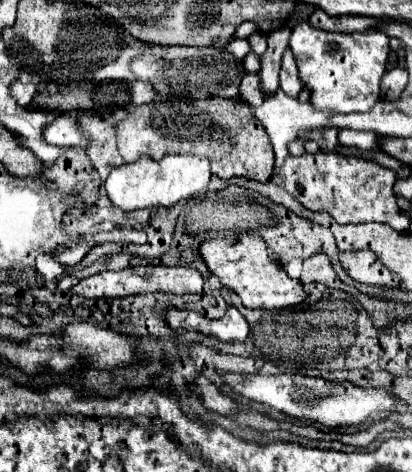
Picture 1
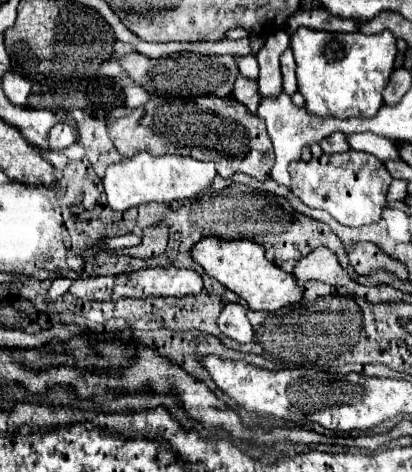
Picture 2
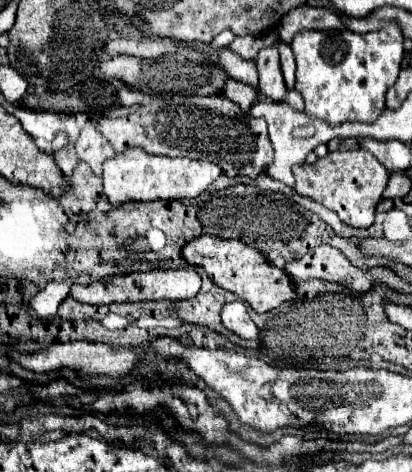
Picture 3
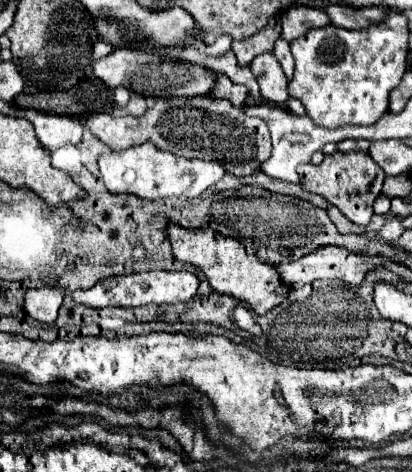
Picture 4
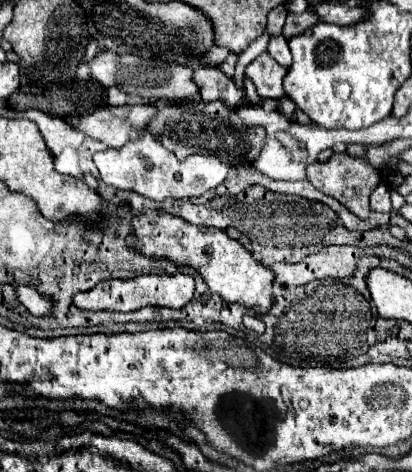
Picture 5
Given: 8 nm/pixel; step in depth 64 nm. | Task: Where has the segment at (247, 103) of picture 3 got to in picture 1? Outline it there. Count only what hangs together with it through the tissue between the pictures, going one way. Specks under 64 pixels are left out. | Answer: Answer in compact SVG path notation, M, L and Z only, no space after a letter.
M246 74L242 78L240 96L250 108L256 108L264 102L264 92L260 92L260 76L258 74Z

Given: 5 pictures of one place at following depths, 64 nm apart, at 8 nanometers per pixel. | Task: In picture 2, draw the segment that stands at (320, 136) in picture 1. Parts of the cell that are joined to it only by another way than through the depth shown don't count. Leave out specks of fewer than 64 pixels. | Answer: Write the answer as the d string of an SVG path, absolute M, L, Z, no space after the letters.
M334 132L328 136L328 140L320 142L322 152L346 152L348 144L346 144L346 136L342 132Z

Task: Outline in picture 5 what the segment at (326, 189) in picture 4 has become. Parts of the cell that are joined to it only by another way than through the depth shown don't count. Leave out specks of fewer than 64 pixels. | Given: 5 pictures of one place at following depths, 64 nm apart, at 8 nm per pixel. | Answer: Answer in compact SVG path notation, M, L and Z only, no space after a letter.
M332 154L326 162L316 162L312 166L306 168L306 178L308 182L312 182L320 192L324 192L326 196L332 196L334 200L338 200L344 208L348 208L354 216L358 218L368 218L370 214L370 194L376 190L376 186L382 182L382 174L378 168L370 166L368 160L358 158L358 156L350 156L350 154Z

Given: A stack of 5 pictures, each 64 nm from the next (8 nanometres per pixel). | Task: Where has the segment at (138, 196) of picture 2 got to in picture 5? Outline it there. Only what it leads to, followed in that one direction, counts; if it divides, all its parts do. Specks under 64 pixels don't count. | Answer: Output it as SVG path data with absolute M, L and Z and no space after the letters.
M142 132L140 140L128 142L118 150L106 150L94 154L94 164L100 170L100 178L118 188L132 190L150 200L166 200L166 198L192 198L202 196L208 190L218 188L226 174L228 166L218 160L218 156L200 156L192 154L186 160L178 160L170 150L166 150L150 132Z

